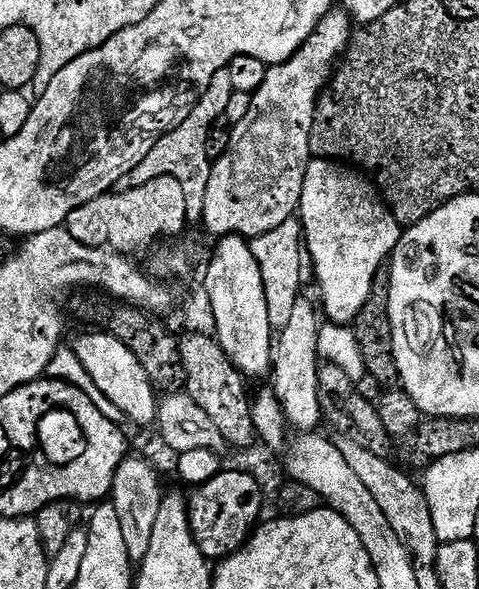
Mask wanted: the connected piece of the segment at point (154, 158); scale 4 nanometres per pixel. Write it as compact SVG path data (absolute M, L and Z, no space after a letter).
M182 122L178 123L172 132L164 134L159 142L149 150L144 160L140 161L128 173L126 185L128 187L142 187L151 180L161 178L178 179L185 192L185 198L189 202L188 219L200 221L202 219L203 195L210 182L212 159L206 152L206 146L211 134L208 132L185 132Z

